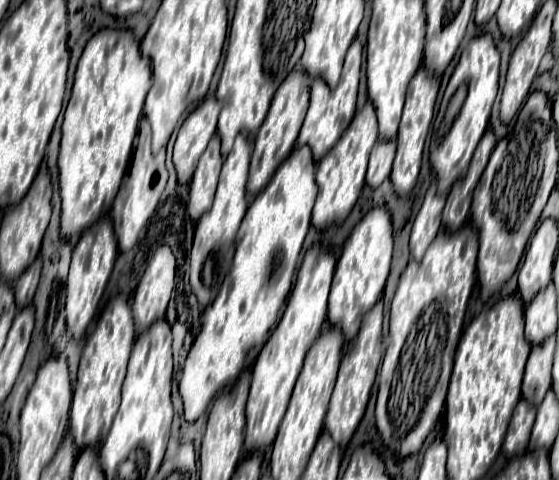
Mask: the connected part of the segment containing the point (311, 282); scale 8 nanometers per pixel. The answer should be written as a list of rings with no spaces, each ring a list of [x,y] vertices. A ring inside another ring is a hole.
[[[309,249],[303,257],[303,263],[297,271],[297,281],[287,297],[283,317],[279,319],[277,327],[271,331],[269,339],[265,341],[253,365],[247,411],[245,411],[247,413],[245,451],[265,449],[267,445],[273,443],[277,435],[277,427],[285,415],[293,385],[303,365],[303,357],[327,319],[327,297],[335,263],[337,263],[335,253],[327,249]]]

